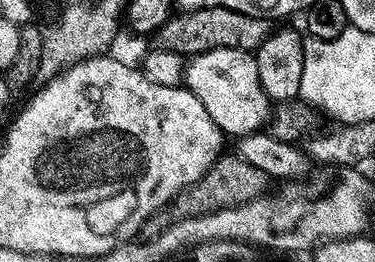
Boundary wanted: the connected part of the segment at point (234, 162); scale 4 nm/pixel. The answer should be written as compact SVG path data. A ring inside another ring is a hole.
M238 154L227 155L220 155L215 165L200 180L178 192L173 199L150 216L139 227L139 236L145 240L157 238L157 234L161 234L161 230L165 230L170 224L181 218L196 216L197 214L209 214L213 210L221 210L222 208L241 206L268 191L269 178L265 173L259 170L257 166L251 166L249 162L242 160Z

